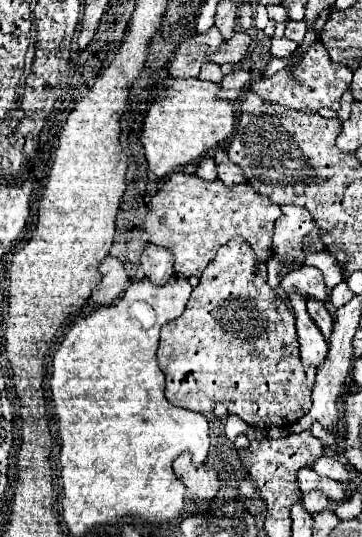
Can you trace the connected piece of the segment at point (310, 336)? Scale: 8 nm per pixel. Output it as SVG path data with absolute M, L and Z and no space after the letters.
M291 292L287 296L293 304L293 312L297 318L297 334L299 334L299 356L301 362L305 362L305 366L323 366L325 358L327 358L327 350L329 344L323 338L321 330L315 326L315 322L309 318L307 310L305 310L305 298L297 292Z

